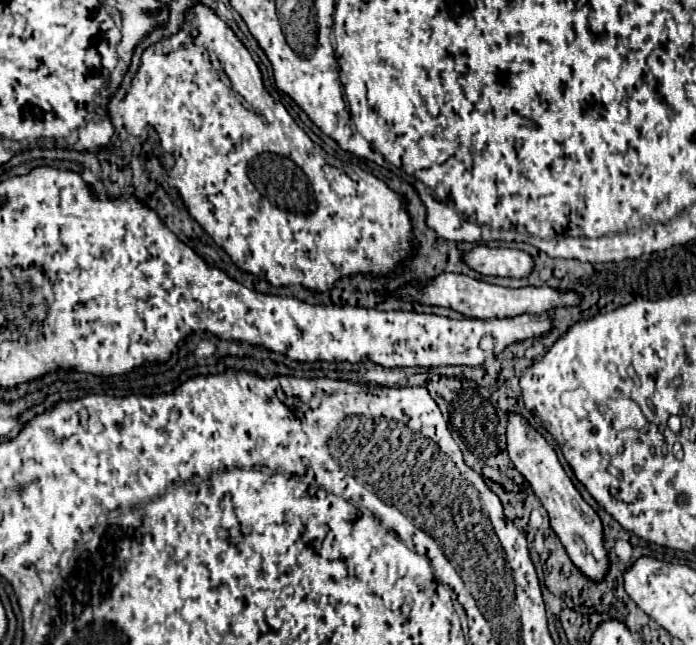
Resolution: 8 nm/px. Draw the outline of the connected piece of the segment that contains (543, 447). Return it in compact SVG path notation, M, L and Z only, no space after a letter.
M516 412L508 414L506 426L506 442L508 454L514 462L516 470L530 482L534 494L540 498L542 506L550 516L550 526L558 534L560 542L564 544L572 562L580 568L580 572L592 580L602 580L608 572L608 552L602 540L602 522L598 514L584 502L580 492L574 488L572 480L564 472L554 448L546 442L546 438L534 430L528 420Z

